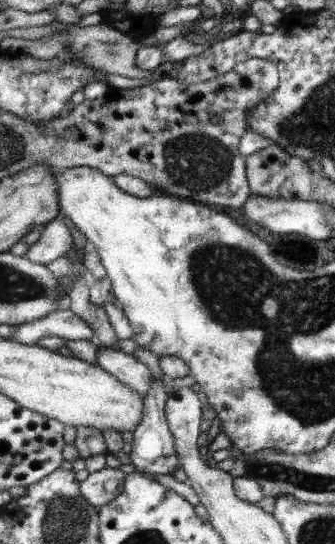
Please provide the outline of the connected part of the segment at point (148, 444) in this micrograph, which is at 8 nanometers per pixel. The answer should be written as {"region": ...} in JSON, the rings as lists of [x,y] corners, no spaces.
{"region":[[[151,379],[149,391],[143,397],[145,399],[145,413],[143,421],[139,421],[137,429],[133,431],[133,443],[131,443],[131,465],[135,467],[135,473],[149,473],[149,475],[171,475],[175,467],[179,467],[179,457],[175,451],[175,437],[169,431],[167,419],[165,419],[165,403],[169,399],[169,393],[165,393],[169,385],[169,379]]]}

